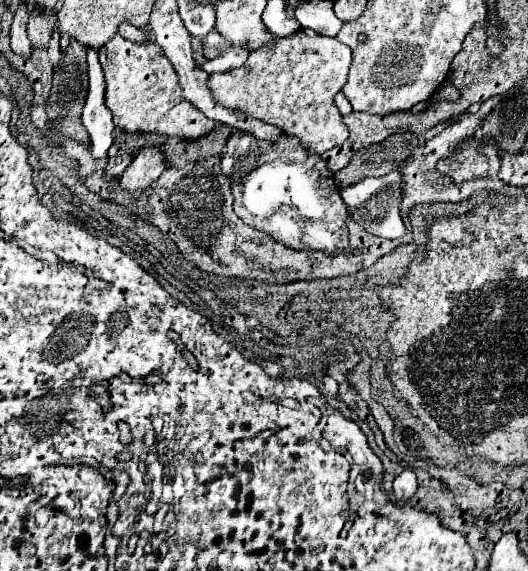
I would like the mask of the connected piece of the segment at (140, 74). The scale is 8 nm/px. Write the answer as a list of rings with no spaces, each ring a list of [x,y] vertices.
[[[115,34],[105,46],[99,48],[99,60],[107,80],[105,102],[113,114],[113,122],[121,132],[157,132],[165,136],[181,136],[185,140],[195,140],[217,126],[215,120],[209,120],[203,112],[181,96],[179,80],[175,76],[173,64],[163,54],[163,48],[149,42],[131,42]]]

